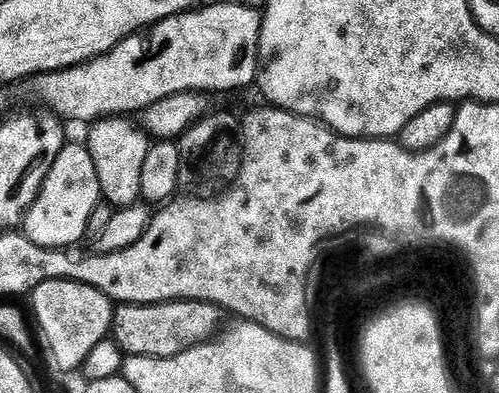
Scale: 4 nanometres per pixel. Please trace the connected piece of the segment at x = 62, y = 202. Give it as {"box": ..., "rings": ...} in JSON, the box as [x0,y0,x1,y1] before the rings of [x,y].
{"box":[22,145,101,248],"rings":[[[86,145],[66,146],[56,153],[55,162],[45,176],[35,203],[23,215],[22,233],[38,246],[70,248],[74,242],[81,241],[87,234],[87,225],[91,222],[95,205],[101,202],[99,181]]]}

